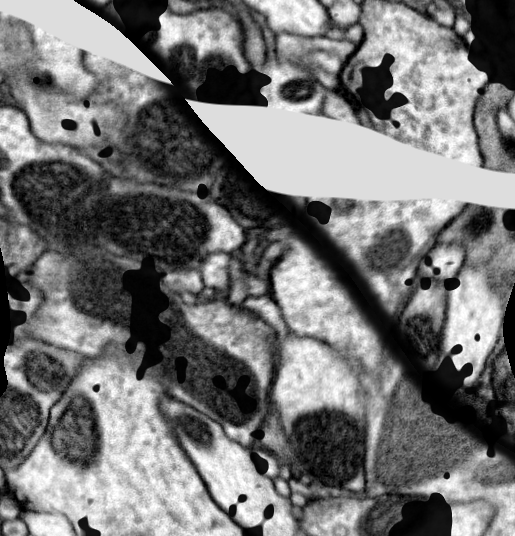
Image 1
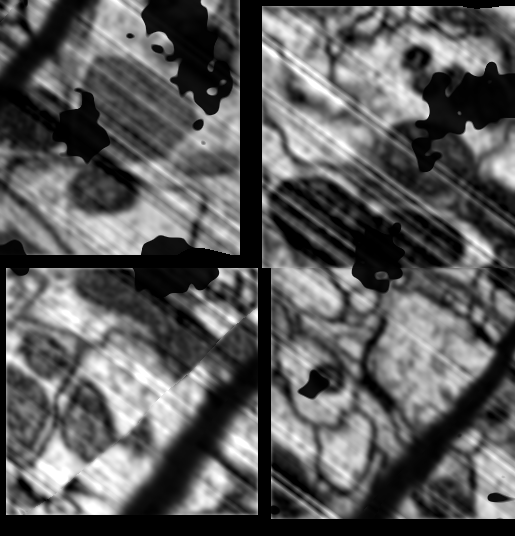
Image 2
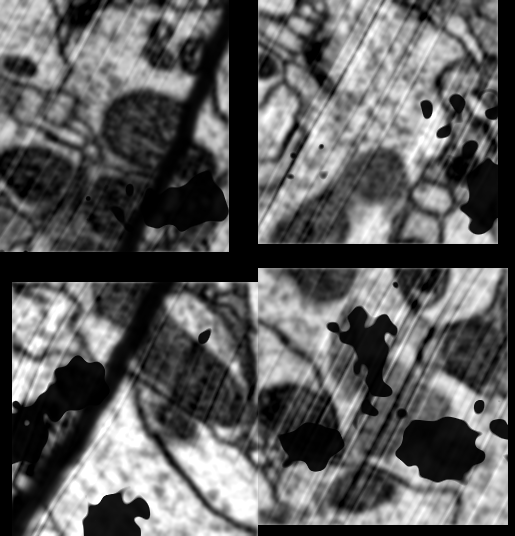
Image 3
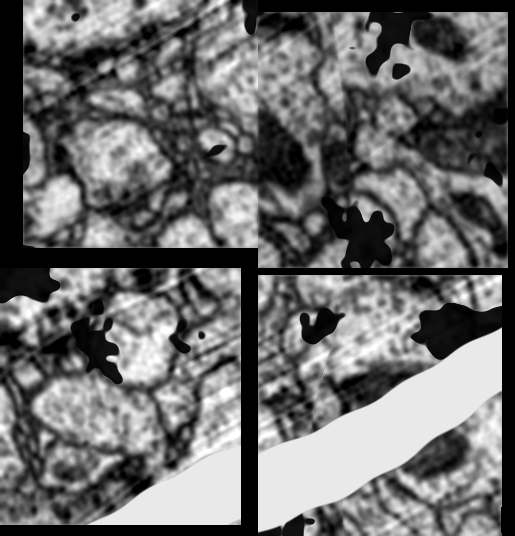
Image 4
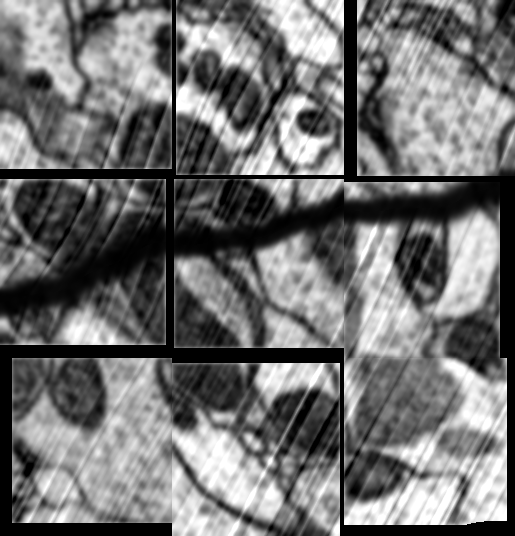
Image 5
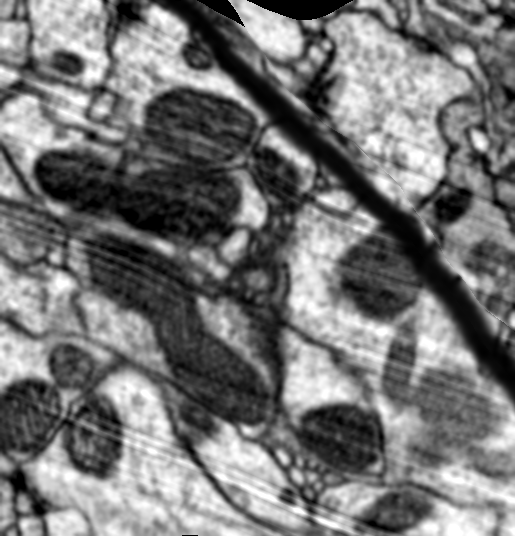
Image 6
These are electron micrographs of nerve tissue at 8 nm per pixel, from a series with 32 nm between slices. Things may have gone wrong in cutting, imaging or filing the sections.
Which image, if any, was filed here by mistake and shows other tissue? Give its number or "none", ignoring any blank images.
4

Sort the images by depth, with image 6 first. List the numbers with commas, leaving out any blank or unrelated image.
6, 3, 5, 1, 2

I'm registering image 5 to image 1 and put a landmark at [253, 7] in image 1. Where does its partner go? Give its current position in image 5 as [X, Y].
[270, 25]

